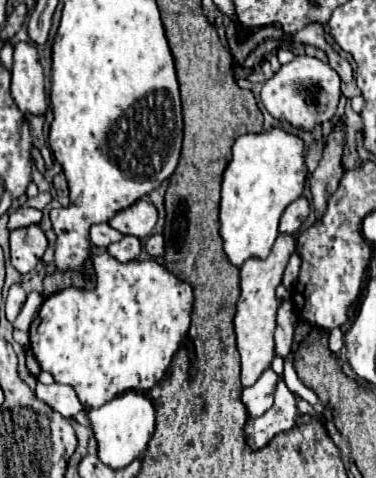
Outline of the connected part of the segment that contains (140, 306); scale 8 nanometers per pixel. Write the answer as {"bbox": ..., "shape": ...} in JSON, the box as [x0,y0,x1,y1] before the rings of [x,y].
{"bbox":[31,256,193,408],"shape":[[[93,256],[95,268],[95,290],[65,288],[49,298],[37,312],[31,324],[31,350],[41,364],[41,370],[49,372],[55,382],[69,384],[75,388],[83,406],[99,408],[129,388],[149,390],[157,380],[163,378],[179,344],[189,328],[189,308],[193,306],[193,292],[187,282],[179,280],[165,266],[155,260],[127,262],[121,264],[113,256]]]}

